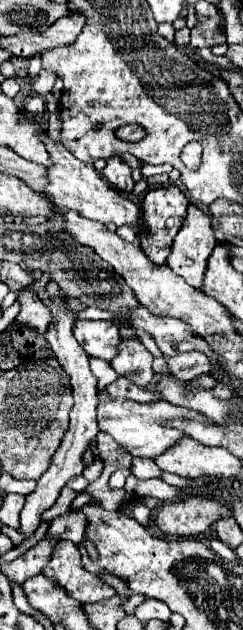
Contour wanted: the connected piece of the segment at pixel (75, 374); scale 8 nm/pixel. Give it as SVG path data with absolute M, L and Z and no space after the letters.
M57 311L53 313L53 321L45 333L47 343L51 345L57 361L61 363L63 371L69 375L71 381L71 389L73 389L73 399L75 405L71 409L71 423L69 423L69 431L65 433L59 449L55 451L49 469L41 475L41 479L37 481L37 487L33 493L29 493L25 497L25 507L21 511L21 527L19 531L27 537L33 535L33 531L39 527L41 523L41 513L49 507L55 505L61 489L65 487L65 483L77 475L83 473L85 463L83 463L83 453L87 449L87 445L91 443L93 437L97 437L97 421L95 421L95 407L97 407L97 377L91 373L89 369L89 355L81 349L81 345L77 343L77 339L73 337L71 329L73 329L73 313L71 311Z

